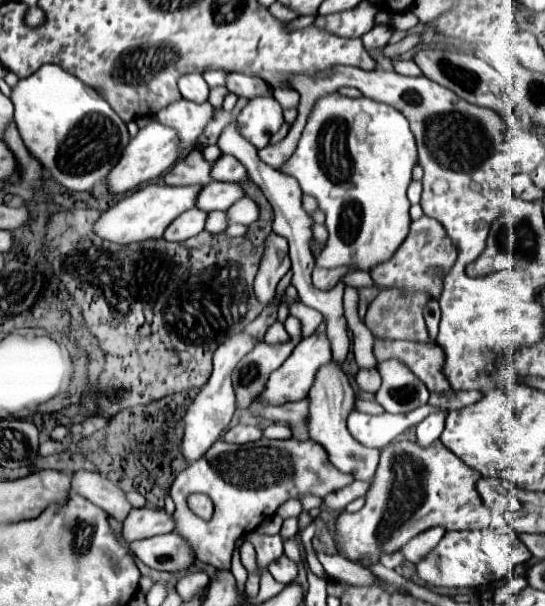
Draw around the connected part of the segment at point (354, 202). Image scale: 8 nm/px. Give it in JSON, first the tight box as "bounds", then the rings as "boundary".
{"bounds":[281,93,417,273],"boundary":[[[339,93],[317,101],[295,153],[281,167],[283,173],[299,181],[303,193],[313,195],[319,201],[319,207],[327,217],[325,227],[329,231],[329,241],[315,260],[317,267],[353,265],[355,269],[369,273],[375,265],[381,265],[395,255],[411,225],[407,185],[411,183],[411,169],[415,163],[417,149],[409,123],[403,119],[403,113],[395,111],[391,105],[367,97],[351,99]]]}

